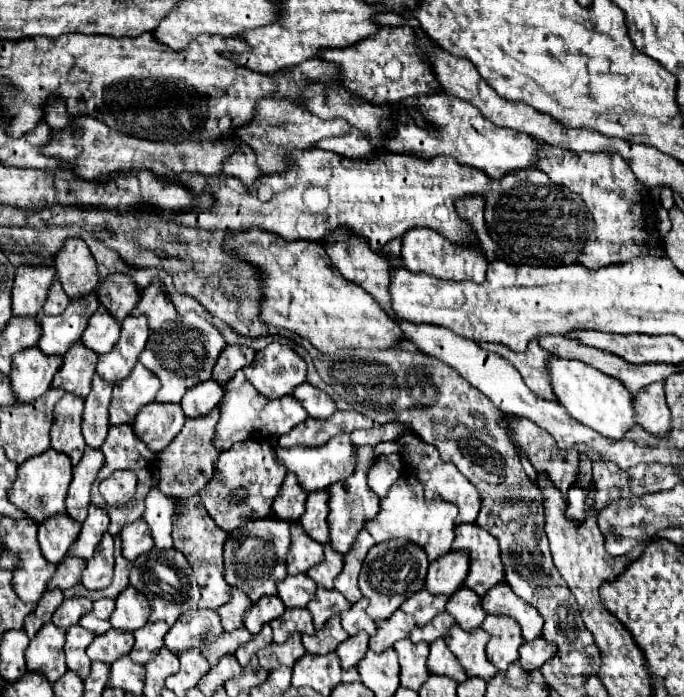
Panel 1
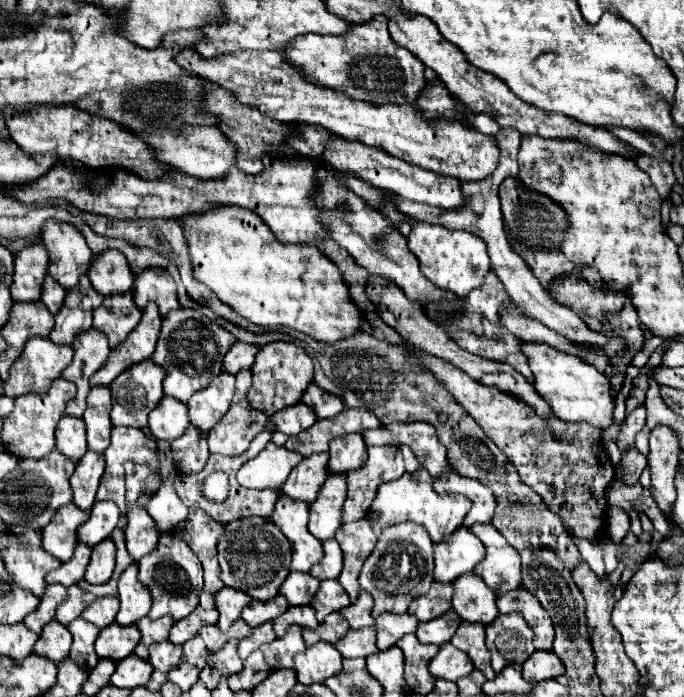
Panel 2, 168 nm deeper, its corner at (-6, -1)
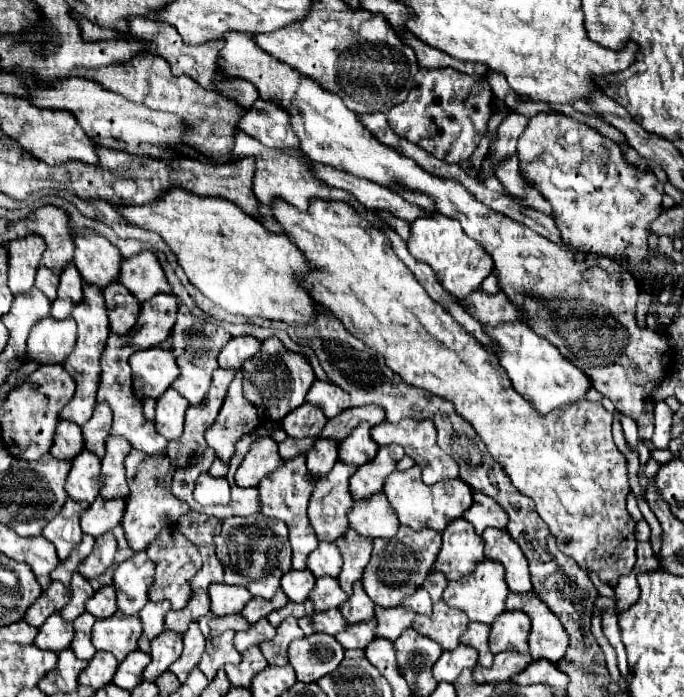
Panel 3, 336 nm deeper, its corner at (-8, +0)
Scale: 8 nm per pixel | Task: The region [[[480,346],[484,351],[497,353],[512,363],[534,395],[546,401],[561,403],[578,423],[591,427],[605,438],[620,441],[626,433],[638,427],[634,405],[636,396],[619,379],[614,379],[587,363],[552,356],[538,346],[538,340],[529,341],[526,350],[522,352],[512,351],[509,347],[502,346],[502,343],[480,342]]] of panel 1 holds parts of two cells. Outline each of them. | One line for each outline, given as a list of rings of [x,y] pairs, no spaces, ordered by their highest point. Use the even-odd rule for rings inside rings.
[[[538,340],[529,341],[526,350],[522,352],[512,351],[509,347],[502,346],[502,343],[480,342],[480,346],[484,351],[497,353],[502,359],[512,363],[534,395],[546,401],[558,402],[550,385],[550,372],[547,369],[552,355],[538,346]]]
[[[555,356],[549,360],[547,369],[558,403],[565,406],[567,413],[578,423],[616,441],[623,440],[626,433],[638,427],[634,405],[636,396],[619,379],[614,379],[587,363]]]

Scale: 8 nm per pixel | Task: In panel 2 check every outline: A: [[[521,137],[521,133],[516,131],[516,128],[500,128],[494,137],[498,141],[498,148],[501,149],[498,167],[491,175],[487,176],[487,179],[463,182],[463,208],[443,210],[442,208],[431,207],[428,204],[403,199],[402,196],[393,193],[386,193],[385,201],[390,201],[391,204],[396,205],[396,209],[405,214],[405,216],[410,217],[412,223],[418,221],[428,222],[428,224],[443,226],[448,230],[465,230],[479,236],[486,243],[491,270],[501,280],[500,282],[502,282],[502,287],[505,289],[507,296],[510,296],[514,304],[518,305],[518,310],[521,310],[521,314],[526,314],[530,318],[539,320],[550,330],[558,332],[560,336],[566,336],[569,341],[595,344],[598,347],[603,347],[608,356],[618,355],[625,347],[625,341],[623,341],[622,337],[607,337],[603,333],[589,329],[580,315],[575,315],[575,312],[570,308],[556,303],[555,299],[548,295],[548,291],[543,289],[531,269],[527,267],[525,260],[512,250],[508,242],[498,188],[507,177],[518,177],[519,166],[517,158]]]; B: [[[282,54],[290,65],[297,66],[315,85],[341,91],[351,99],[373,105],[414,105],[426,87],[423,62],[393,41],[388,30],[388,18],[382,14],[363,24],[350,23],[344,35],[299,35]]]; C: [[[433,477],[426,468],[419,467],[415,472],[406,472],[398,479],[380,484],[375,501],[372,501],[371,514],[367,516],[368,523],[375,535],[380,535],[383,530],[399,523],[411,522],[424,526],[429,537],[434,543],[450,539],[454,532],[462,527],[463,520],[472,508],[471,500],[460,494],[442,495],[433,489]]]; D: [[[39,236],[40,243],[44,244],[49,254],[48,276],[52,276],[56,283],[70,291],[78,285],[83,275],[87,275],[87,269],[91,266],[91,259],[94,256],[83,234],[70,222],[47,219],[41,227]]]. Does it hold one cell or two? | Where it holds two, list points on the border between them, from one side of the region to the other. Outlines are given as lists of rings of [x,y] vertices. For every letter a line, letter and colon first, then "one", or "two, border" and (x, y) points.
A: one
B: one
C: one
D: one

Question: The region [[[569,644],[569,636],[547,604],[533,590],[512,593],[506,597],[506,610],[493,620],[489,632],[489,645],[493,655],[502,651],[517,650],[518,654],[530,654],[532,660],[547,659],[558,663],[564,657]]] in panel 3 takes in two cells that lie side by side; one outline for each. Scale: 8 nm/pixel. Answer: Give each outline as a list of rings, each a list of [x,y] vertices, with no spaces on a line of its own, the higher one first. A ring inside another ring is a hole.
[[[533,590],[512,593],[506,597],[506,610],[523,611],[531,619],[529,654],[532,660],[547,659],[558,663],[564,657],[569,636],[547,604]]]
[[[505,610],[493,620],[489,632],[489,645],[493,655],[502,651],[517,650],[518,654],[528,654],[531,619],[523,611]]]

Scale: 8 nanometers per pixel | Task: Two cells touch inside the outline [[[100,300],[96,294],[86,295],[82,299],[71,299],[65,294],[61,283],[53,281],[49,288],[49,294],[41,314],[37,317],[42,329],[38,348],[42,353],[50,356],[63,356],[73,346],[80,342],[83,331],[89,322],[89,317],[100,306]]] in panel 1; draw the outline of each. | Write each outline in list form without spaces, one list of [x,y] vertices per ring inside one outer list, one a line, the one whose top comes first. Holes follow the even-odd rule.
[[[58,280],[53,281],[41,313],[47,316],[60,315],[69,306],[69,303],[71,303],[71,298],[65,294],[61,283]]]
[[[91,294],[82,299],[71,299],[60,315],[47,316],[41,313],[37,317],[42,329],[38,348],[45,355],[65,355],[73,344],[80,342],[89,317],[100,305],[96,294]]]

